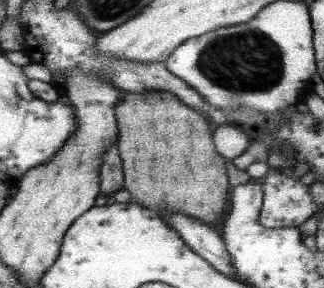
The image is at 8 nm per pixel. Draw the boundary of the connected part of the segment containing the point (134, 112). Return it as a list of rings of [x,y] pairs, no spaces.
[[[169,91],[126,93],[117,105],[117,118],[118,143],[125,158],[125,188],[133,193],[134,201],[141,200],[141,204],[159,211],[162,216],[181,211],[213,227],[219,224],[225,216],[227,192],[232,182],[227,174],[227,157],[217,152],[216,139],[213,140],[215,128],[209,118]]]

